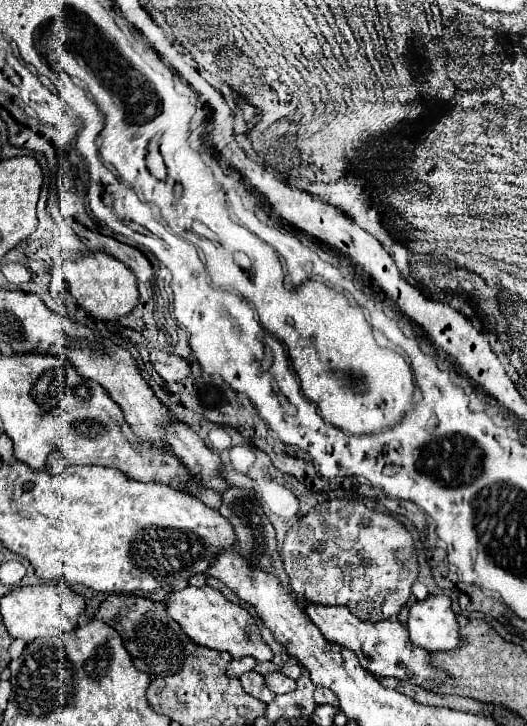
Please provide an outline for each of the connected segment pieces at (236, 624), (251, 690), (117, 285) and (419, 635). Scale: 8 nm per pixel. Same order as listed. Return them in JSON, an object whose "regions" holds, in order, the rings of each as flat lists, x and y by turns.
{"regions":[[[205,585,205,587,185,587,185,589,173,589,169,595,167,611,173,621,181,625,181,629,201,647,227,651,233,659,241,657,255,657,257,661,273,661,271,647,263,641,257,621,251,617,247,609,241,605,229,601,223,597,221,591]],[[257,671,243,673,239,679,241,679,241,683,243,683,243,689,245,689,249,695,261,699,263,703,269,703,269,701,275,697,275,695,265,687,265,683,263,683,263,675,259,675]],[[83,253,77,259,69,259,63,263,67,287,71,295,75,297,77,305,83,307,93,319,101,321,113,321,127,313,131,313,137,305,139,293,137,293,137,281,133,271,125,267,119,259,113,259,105,253]],[[429,595,425,601,417,601,409,609,407,629,411,643,429,653,459,647,461,629,447,595]]]}

